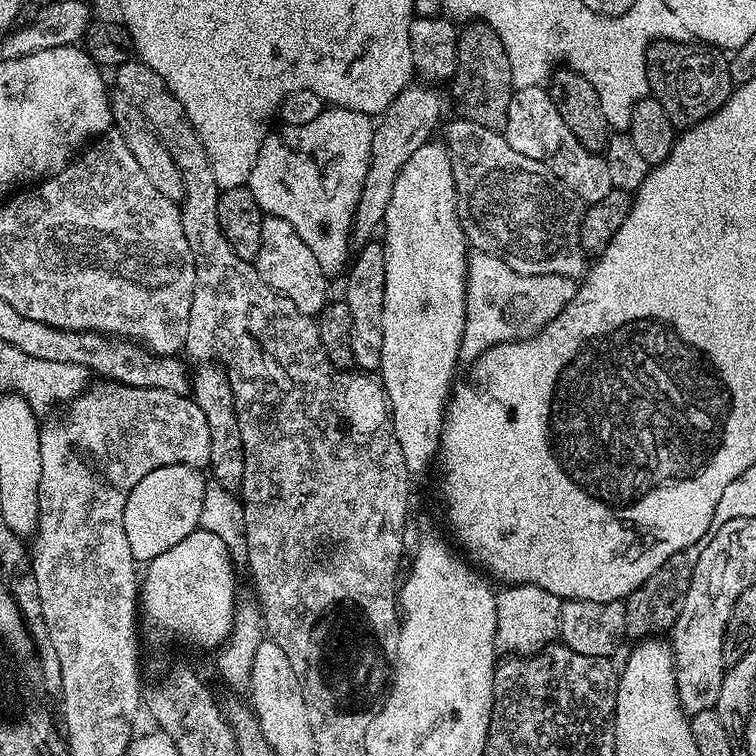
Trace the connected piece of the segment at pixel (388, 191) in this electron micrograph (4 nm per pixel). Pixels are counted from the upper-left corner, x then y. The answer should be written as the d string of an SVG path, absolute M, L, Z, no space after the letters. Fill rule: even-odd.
M413 82L397 94L394 102L390 102L390 106L386 106L384 112L379 113L372 129L370 166L366 170L358 206L354 210L352 219L353 241L368 242L375 237L372 236L375 232L377 235L378 229L384 223L386 206L390 206L394 182L398 179L398 174L402 174L402 166L406 166L410 154L414 154L418 146L429 143L433 139L432 131L436 127L436 131L441 127L440 111L444 108L444 100L432 88L435 87L424 82Z

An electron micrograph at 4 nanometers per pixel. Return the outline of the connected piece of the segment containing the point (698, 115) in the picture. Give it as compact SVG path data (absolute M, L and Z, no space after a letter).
M679 39L655 40L648 46L645 58L651 95L661 104L676 130L690 128L717 112L734 87L723 51L700 42L680 43Z

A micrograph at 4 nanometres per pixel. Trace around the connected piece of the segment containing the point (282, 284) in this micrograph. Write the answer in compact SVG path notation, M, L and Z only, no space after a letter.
M265 215L262 222L262 246L258 246L254 263L262 282L269 284L275 292L290 298L290 302L294 302L302 314L319 317L320 311L329 303L329 277L325 276L322 266L318 266L318 258L314 258L310 246L298 238L298 230L294 230L286 218Z

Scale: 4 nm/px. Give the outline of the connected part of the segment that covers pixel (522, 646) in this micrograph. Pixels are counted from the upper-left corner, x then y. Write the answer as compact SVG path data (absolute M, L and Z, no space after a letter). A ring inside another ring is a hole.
M509 584L496 592L496 646L501 653L530 656L560 635L561 597L533 584Z

